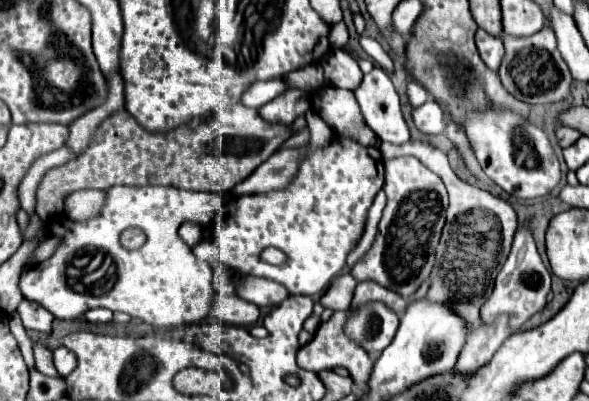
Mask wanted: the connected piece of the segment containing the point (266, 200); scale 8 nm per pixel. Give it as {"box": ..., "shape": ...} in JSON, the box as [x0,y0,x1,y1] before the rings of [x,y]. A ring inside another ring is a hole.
{"box":[214,136,384,298],"shape":[[[336,136],[326,148],[312,150],[300,162],[298,176],[286,190],[234,200],[228,214],[214,224],[218,260],[235,272],[280,282],[290,294],[318,298],[344,268],[348,252],[360,240],[368,206],[382,186],[384,166],[380,152]],[[268,246],[282,250],[288,260],[280,266],[264,264],[260,252]]]}

